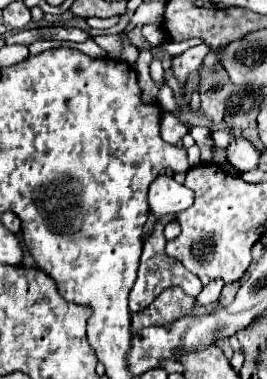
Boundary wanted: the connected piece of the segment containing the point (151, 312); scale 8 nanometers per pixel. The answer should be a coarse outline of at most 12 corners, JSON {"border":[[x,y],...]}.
{"border":[[165,289],[143,313],[133,315],[133,333],[167,325],[193,309],[183,289]]}

